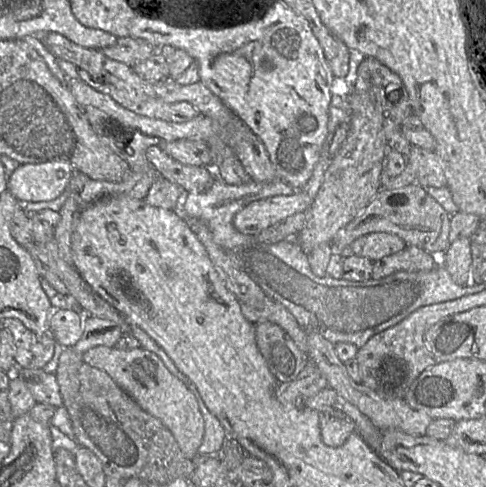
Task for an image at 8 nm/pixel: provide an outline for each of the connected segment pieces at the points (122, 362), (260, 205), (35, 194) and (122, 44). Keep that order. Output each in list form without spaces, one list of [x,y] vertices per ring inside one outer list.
[[[96,346],[84,352],[82,359],[84,363],[105,371],[144,411],[159,419],[172,433],[185,457],[194,459],[197,456],[204,436],[204,419],[198,401],[156,354],[142,347],[123,350]]]
[[[300,189],[294,195],[276,195],[253,201],[236,213],[233,225],[239,232],[255,235],[296,213],[307,211],[313,198]]]
[[[68,162],[20,165],[8,178],[8,190],[19,202],[58,198],[68,187],[75,168]]]
[[[130,35],[117,41],[101,52],[108,58],[125,63],[131,67],[151,57],[158,49],[148,41]]]

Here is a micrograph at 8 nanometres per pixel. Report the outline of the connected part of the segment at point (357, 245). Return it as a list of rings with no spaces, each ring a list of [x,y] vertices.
[[[373,232],[353,241],[349,252],[376,261],[401,252],[406,247],[406,242],[397,235],[387,232]]]

